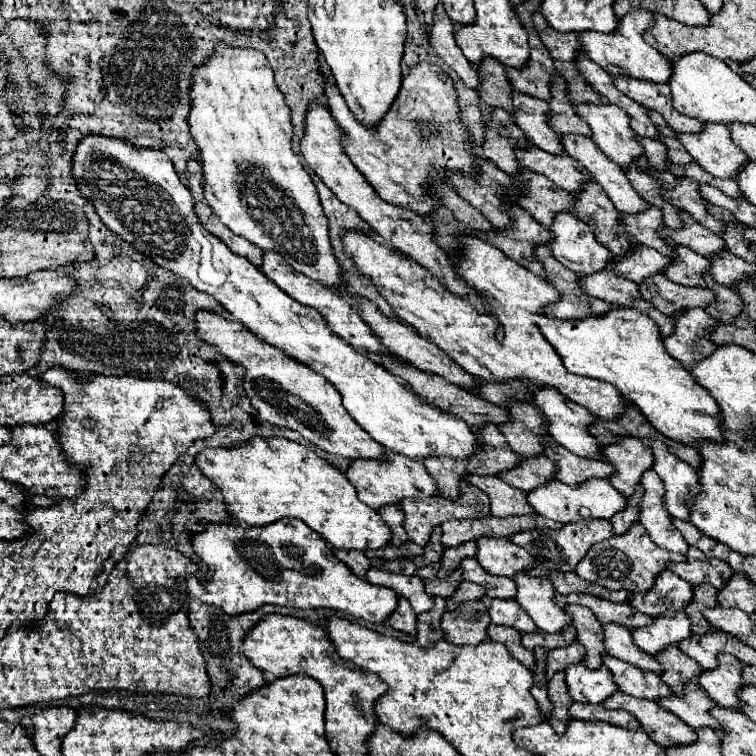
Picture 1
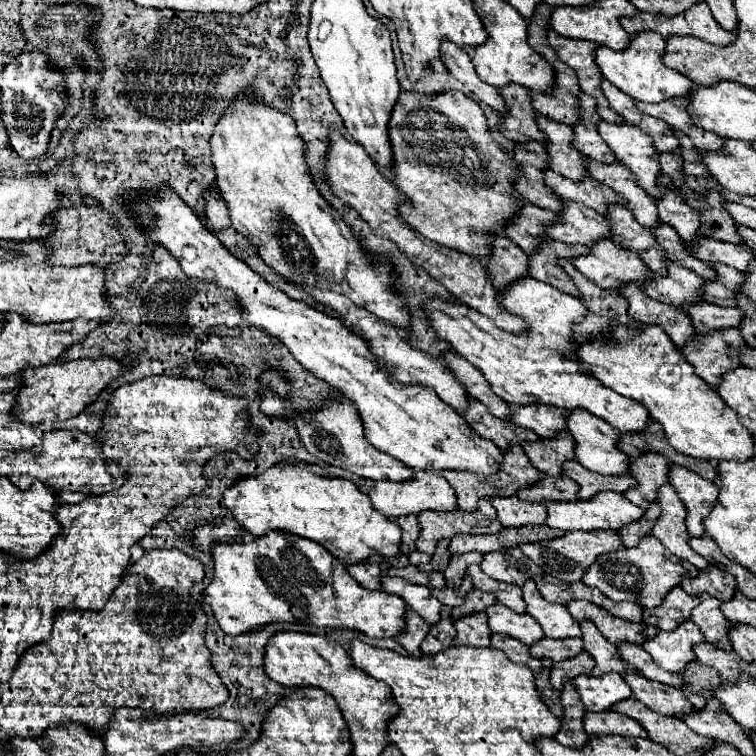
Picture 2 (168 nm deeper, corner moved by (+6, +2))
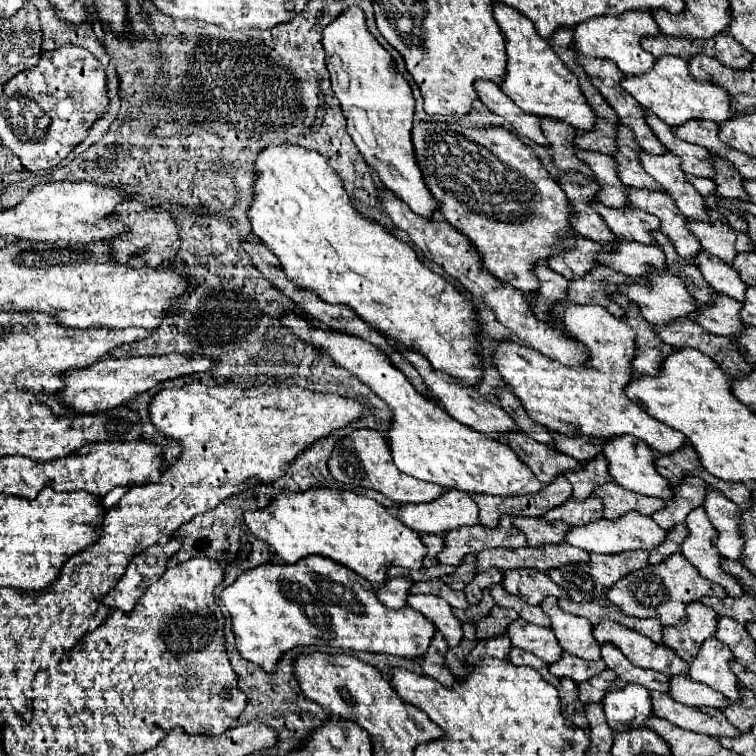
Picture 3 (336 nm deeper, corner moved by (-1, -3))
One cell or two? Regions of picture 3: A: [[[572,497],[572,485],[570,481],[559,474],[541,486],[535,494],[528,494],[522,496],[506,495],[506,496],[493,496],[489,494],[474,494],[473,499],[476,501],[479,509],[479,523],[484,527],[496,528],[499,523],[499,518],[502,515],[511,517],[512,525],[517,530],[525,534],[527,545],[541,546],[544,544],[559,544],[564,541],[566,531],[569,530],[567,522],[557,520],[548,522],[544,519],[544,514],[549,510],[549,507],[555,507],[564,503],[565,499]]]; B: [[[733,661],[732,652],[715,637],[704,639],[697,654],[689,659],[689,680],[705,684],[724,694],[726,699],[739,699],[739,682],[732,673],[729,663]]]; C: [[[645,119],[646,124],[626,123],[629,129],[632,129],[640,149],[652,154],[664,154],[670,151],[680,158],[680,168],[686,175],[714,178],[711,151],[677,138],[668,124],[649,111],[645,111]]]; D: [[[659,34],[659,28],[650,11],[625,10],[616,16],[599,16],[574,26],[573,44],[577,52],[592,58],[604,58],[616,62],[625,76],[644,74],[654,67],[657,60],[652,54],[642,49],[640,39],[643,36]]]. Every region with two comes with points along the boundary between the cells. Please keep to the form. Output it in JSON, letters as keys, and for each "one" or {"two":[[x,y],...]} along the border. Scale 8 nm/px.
{"A":{"two":[[511,517],[515,515],[543,517]]},"B":"one","C":{"two":[[646,123],[655,137],[667,150]]},"D":"one"}

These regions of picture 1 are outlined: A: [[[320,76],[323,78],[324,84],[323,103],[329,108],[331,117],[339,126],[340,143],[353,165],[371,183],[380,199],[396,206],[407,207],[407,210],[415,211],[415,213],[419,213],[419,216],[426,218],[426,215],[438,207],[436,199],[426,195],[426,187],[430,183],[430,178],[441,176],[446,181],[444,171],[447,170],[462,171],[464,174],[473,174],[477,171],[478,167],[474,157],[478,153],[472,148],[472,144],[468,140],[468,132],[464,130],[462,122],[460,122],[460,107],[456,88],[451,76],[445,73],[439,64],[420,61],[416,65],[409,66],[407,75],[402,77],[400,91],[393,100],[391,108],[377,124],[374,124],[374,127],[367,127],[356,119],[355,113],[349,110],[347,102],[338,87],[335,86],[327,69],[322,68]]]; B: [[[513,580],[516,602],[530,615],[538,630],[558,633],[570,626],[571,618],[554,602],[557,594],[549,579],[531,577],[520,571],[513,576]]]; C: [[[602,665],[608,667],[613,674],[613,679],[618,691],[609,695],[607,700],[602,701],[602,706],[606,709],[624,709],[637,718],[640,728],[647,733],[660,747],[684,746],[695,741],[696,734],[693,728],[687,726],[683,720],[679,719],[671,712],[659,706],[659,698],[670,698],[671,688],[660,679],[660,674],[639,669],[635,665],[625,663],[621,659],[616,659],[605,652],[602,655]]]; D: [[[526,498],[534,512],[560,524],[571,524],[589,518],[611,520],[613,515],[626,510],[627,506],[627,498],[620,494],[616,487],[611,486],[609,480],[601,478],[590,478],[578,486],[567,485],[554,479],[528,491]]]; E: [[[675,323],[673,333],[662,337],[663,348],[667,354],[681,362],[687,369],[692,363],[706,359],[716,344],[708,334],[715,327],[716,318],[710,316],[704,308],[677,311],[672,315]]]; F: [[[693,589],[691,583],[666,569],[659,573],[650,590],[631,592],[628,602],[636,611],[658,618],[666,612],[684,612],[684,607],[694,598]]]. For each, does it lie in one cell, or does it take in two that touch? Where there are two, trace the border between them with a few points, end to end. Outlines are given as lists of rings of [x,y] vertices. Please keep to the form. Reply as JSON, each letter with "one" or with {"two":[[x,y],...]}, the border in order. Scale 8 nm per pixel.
{"A":"one","B":"one","C":{"two":[[618,690],[634,696],[656,700]]},"D":"one","E":"one","F":"one"}

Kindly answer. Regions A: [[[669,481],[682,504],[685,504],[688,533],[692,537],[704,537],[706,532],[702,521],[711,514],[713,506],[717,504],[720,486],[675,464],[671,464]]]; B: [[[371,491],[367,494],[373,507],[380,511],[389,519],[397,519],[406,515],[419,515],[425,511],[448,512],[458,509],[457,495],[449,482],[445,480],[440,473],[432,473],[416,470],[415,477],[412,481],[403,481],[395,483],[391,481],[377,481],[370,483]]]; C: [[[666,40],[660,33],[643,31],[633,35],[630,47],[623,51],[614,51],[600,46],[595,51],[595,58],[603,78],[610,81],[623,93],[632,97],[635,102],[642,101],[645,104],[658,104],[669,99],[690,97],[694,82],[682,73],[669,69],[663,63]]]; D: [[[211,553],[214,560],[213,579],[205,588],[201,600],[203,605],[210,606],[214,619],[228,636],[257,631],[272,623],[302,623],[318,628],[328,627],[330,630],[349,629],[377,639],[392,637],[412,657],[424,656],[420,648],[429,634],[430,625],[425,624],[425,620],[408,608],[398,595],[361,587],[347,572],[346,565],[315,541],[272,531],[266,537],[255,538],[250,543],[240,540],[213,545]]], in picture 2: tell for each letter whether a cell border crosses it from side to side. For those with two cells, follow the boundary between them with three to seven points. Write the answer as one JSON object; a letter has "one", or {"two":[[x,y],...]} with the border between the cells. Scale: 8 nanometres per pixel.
{"A":"one","B":"one","C":"one","D":{"two":[[408,608],[405,611],[404,630],[395,638]]}}

